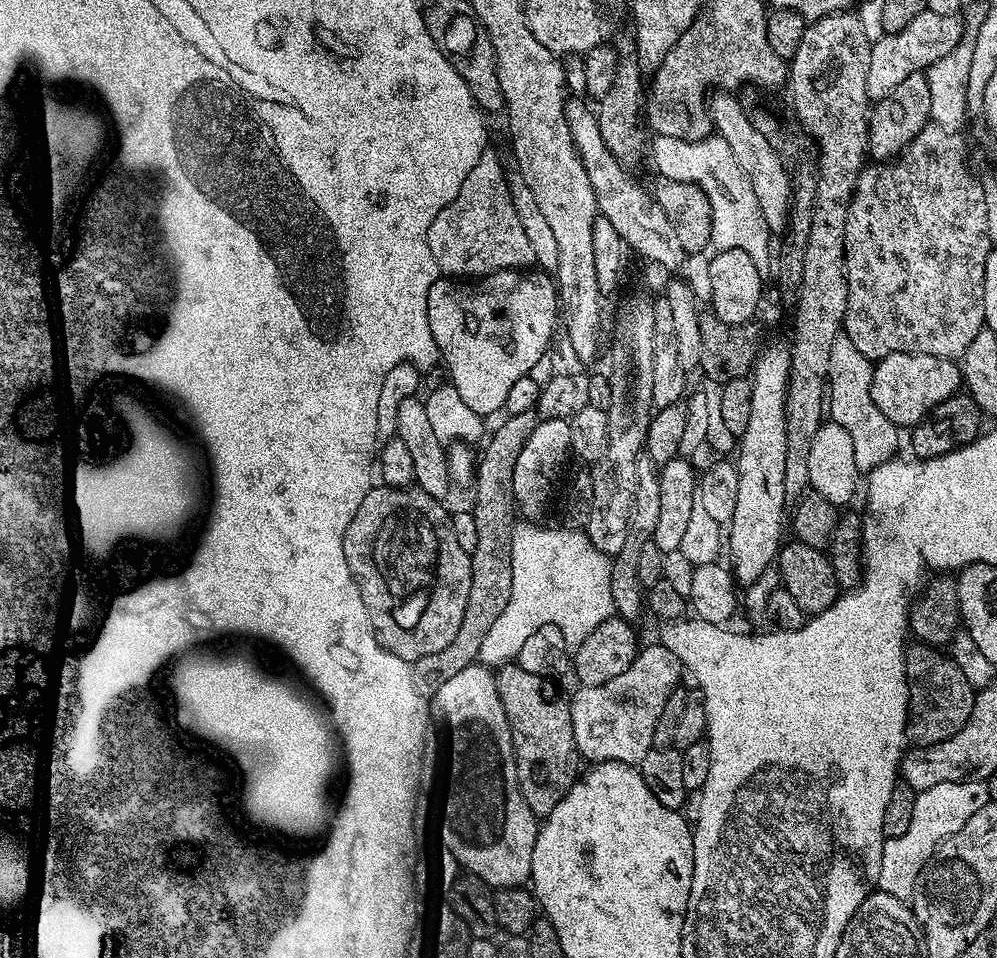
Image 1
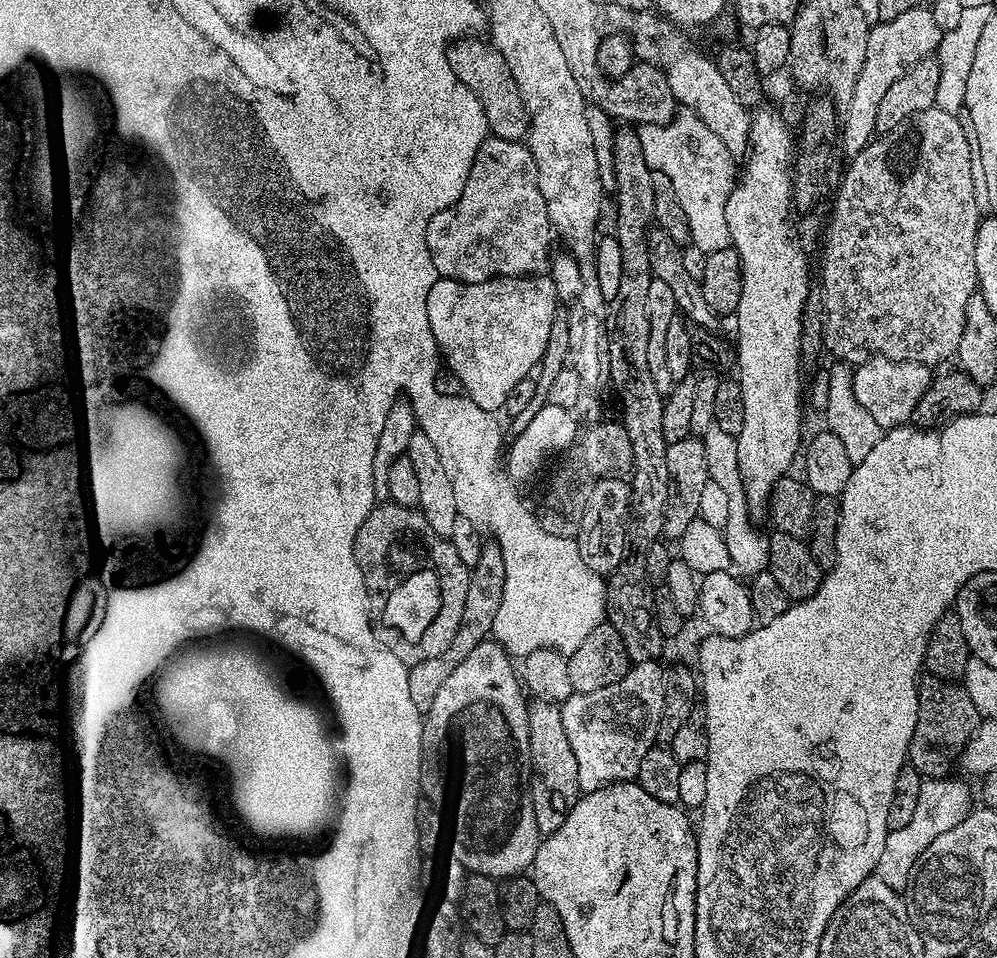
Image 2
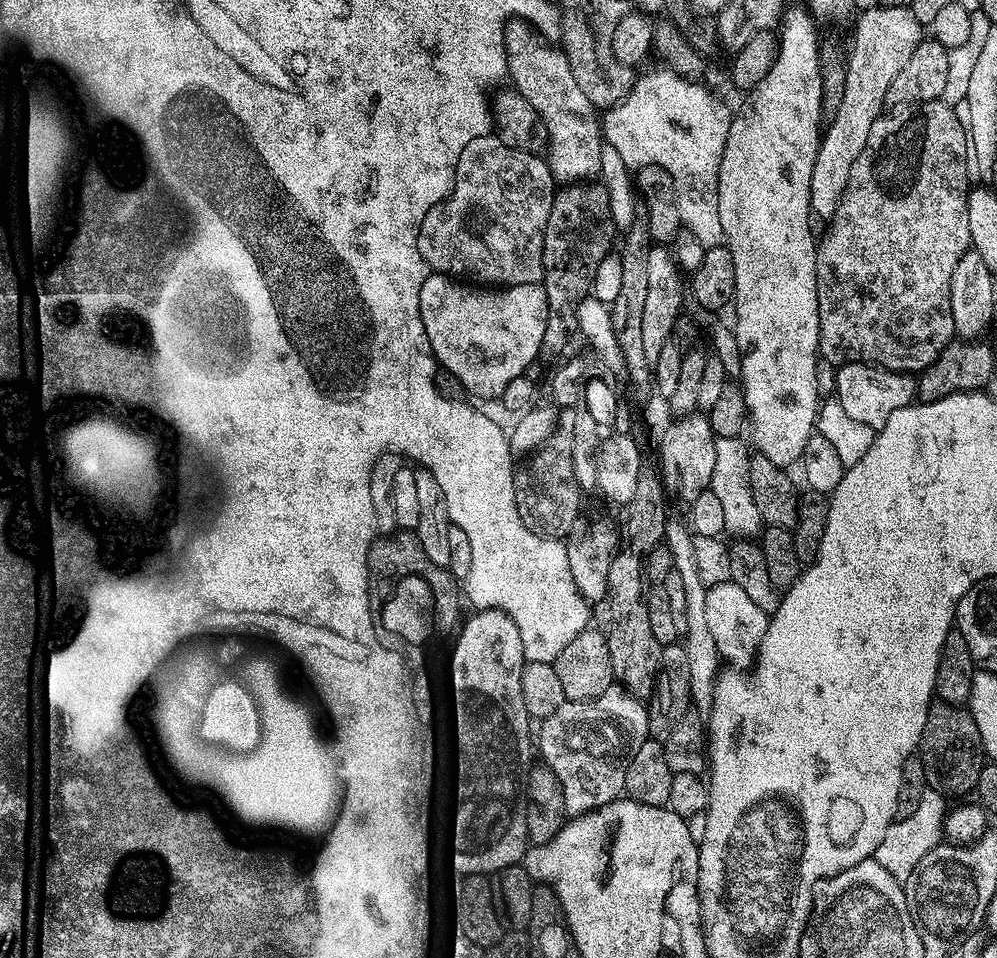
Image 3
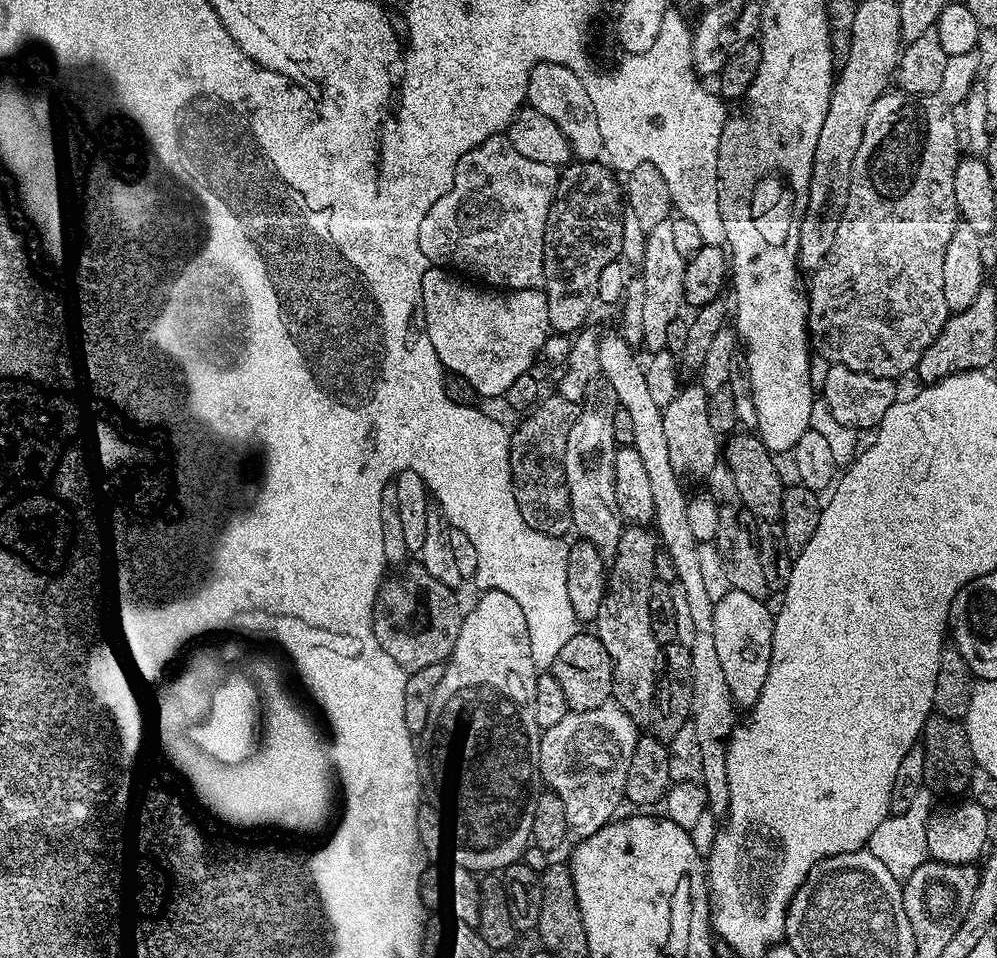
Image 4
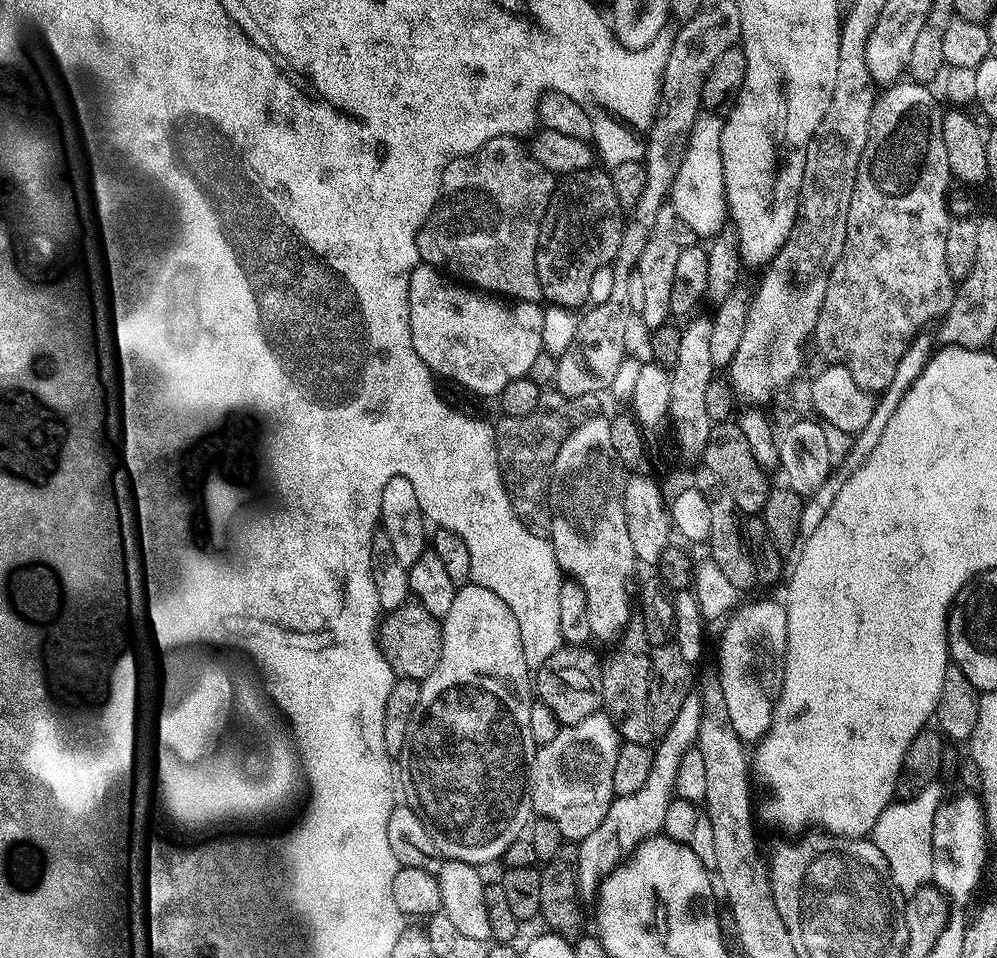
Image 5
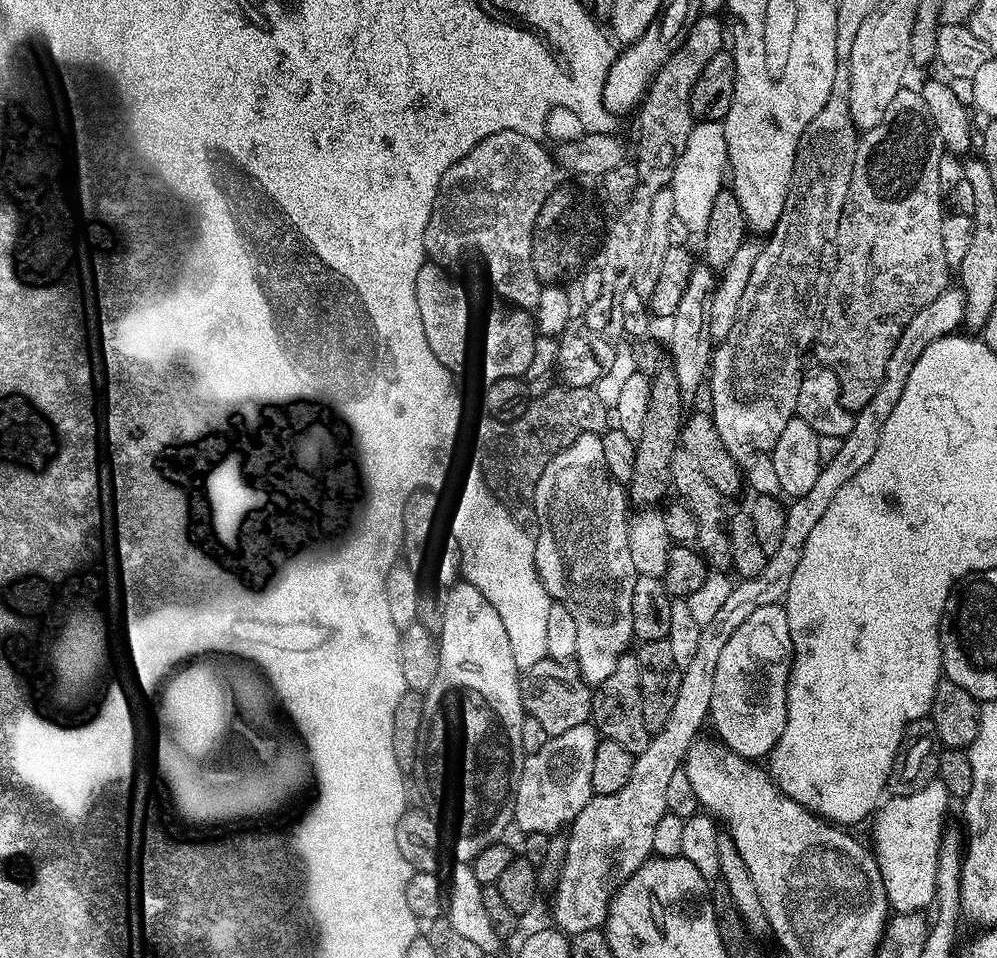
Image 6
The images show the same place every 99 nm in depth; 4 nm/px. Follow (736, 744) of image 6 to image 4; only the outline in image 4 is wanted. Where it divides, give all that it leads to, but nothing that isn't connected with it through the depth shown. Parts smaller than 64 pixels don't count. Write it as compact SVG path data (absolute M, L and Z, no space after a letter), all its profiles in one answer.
M735 590L714 603L714 642L718 659L726 674L726 686L730 686L733 705L744 707L744 710L751 709L758 702L762 686L770 674L776 622L773 609L766 605L764 600Z

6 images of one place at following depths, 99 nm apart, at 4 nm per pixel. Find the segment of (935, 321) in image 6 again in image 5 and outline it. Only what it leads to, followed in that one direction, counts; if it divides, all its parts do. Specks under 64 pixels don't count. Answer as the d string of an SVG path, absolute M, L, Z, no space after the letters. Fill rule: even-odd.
M921 334L912 341L912 345L908 347L906 354L902 354L902 362L898 362L898 370L894 370L894 382L890 382L890 386L879 393L874 414L870 416L870 422L866 422L864 429L855 433L852 449L847 454L845 461L833 471L831 476L826 478L826 482L822 482L822 486L818 486L816 492L805 499L802 522L800 523L801 529L805 533L815 530L818 522L822 522L822 518L826 518L826 510L830 510L830 506L834 506L834 498L838 498L838 490L842 490L846 478L850 474L854 474L854 470L858 470L858 466L862 466L862 462L866 462L870 450L874 450L874 446L878 446L882 433L885 432L886 426L890 423L890 417L894 415L894 410L898 410L898 402L902 402L906 390L910 390L910 386L916 381L918 374L922 374L922 370L927 366L928 359L933 353L934 346L932 346L931 338L928 337L928 334ZM693 694L682 704L682 710L678 712L678 718L674 718L670 730L659 737L660 745L658 740L652 753L650 778L646 778L646 786L642 786L642 790L636 790L634 794L616 796L610 810L606 810L606 818L602 818L602 822L585 840L579 841L578 882L581 897L591 897L597 891L600 881L623 864L642 841L650 839L663 829L666 810L670 810L670 802L674 799L681 756L695 745L700 721L700 697Z

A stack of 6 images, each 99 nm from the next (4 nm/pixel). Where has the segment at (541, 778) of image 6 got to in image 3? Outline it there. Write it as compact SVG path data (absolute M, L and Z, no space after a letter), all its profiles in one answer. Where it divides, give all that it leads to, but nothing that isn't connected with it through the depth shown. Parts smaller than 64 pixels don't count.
M609 690L603 692L598 698L593 700L565 700L562 706L558 706L558 710L554 714L550 714L546 719L539 721L538 724L538 752L544 755L543 763L550 768L558 777L564 787L565 792L565 810L569 817L575 818L581 816L583 812L592 812L595 808L601 808L617 799L624 792L624 783L626 782L626 770L630 766L630 762L634 758L634 754L638 754L638 746L642 746L642 742L650 739L648 734L648 722L650 719L649 709L644 709L644 704L639 695L633 694L628 690Z

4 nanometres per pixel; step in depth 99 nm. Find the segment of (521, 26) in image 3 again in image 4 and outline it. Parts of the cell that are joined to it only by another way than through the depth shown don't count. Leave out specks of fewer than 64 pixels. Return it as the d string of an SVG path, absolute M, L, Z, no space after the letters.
M535 64L528 78L527 103L534 110L546 114L558 130L566 136L577 161L599 161L604 156L602 130L598 127L598 114L584 84L569 68L561 64Z

